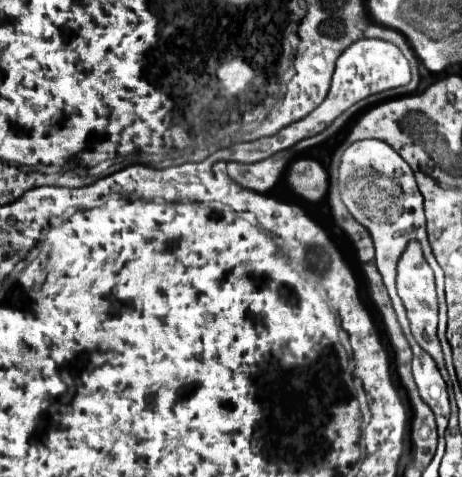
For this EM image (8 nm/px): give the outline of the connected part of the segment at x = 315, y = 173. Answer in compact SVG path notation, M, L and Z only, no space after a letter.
M295 160L287 168L289 188L309 202L319 202L327 192L327 172L317 160Z

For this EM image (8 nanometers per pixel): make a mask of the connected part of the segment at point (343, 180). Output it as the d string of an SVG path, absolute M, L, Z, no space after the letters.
M359 140L343 152L339 166L339 192L351 216L371 234L375 244L375 260L383 276L383 284L387 286L397 318L403 318L405 308L395 290L397 260L409 240L427 240L423 196L417 188L413 170L389 144L381 140Z

